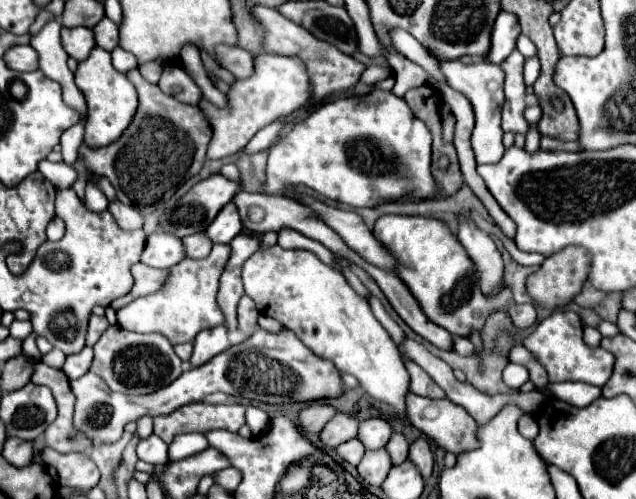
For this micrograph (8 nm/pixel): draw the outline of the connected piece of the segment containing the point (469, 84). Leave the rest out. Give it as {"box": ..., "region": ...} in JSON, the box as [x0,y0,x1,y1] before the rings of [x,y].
{"box":[438,59,505,165],"region":[[[460,59],[454,61],[438,61],[438,69],[444,75],[446,83],[454,87],[456,91],[464,93],[476,113],[476,127],[472,133],[472,149],[478,165],[482,163],[496,163],[500,157],[503,157],[505,148],[502,144],[502,129],[500,129],[500,107],[504,103],[504,71],[500,65],[476,61],[470,65],[464,65]]]}

